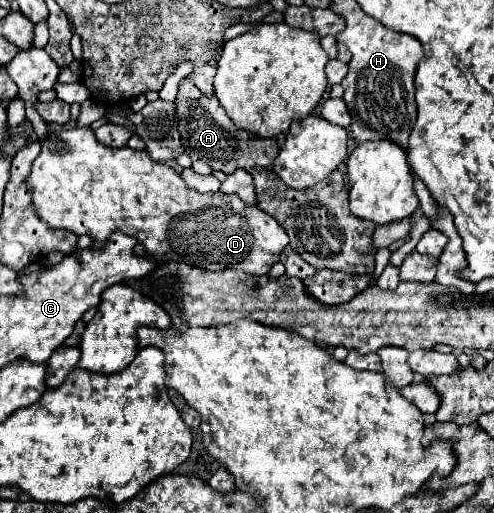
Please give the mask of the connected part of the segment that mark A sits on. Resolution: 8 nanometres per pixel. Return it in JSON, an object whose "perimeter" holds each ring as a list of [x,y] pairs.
{"perimeter":[[[183,79],[179,85],[179,93],[175,99],[177,113],[179,113],[179,125],[183,133],[183,145],[187,149],[187,155],[193,161],[207,161],[215,171],[233,173],[235,169],[253,171],[255,167],[273,169],[273,163],[279,155],[277,141],[255,141],[255,137],[247,137],[241,129],[235,129],[235,123],[227,117],[225,109],[215,97],[205,97],[193,81]]]}

